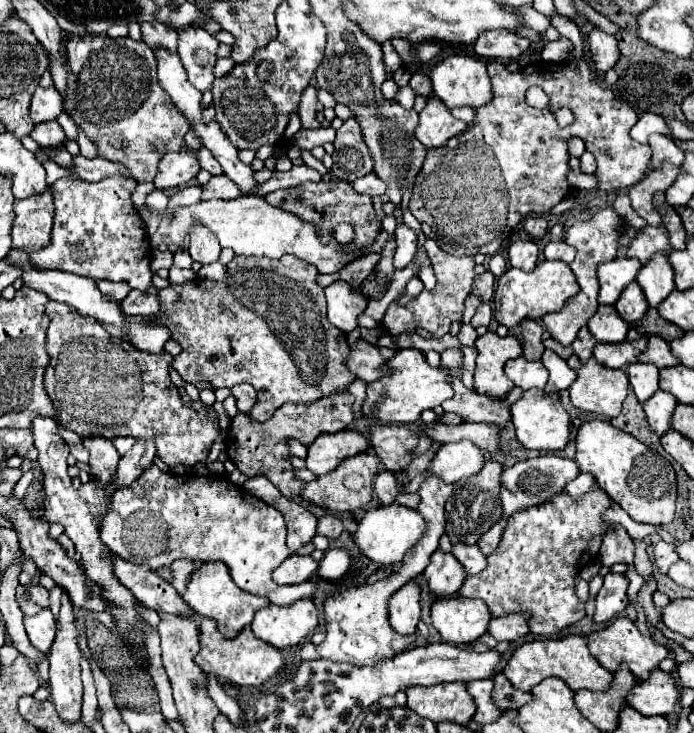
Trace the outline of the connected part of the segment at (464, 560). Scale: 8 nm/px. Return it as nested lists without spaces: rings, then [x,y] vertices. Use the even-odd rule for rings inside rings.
[[[455,544],[451,554],[463,564],[467,574],[477,574],[487,566],[487,558],[479,550],[479,546],[467,546],[467,544]]]

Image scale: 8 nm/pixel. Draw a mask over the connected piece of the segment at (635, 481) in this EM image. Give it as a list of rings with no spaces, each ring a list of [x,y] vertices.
[[[603,420],[585,422],[577,432],[575,462],[581,472],[595,476],[597,484],[617,502],[635,522],[663,526],[675,516],[675,470],[667,458],[633,438],[631,434]]]

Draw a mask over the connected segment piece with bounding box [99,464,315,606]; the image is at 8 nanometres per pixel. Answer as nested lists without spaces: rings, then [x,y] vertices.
[[[151,464],[141,472],[141,476],[133,484],[119,486],[113,492],[111,508],[103,516],[99,526],[99,538],[113,554],[125,558],[127,562],[147,564],[153,568],[169,566],[177,558],[191,558],[195,562],[221,560],[229,566],[231,578],[241,590],[253,592],[257,596],[267,596],[273,604],[285,606],[301,598],[311,598],[315,592],[315,584],[279,586],[271,578],[271,572],[291,556],[291,552],[287,550],[286,522],[283,520],[283,514],[277,512],[273,506],[265,504],[263,500],[241,492],[245,490],[241,486],[231,484],[225,476],[175,476],[171,472],[161,472],[155,464]]]

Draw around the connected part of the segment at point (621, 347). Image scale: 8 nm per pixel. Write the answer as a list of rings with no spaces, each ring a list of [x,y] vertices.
[[[639,338],[635,342],[623,340],[619,344],[603,344],[599,342],[595,346],[593,356],[597,358],[597,362],[601,362],[603,366],[609,368],[627,368],[631,362],[637,360],[637,356],[647,348],[647,338]]]

